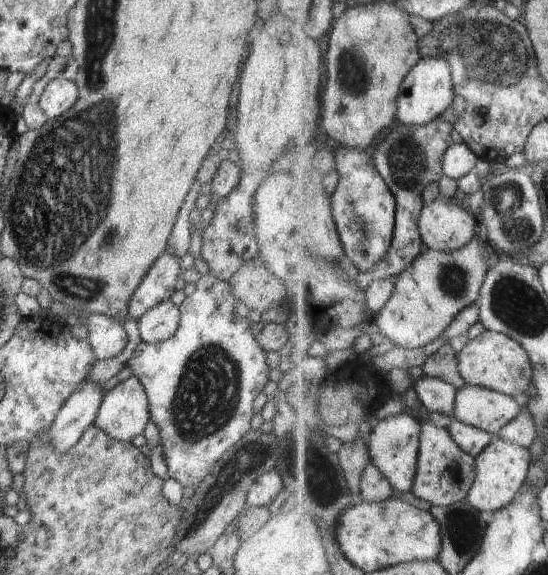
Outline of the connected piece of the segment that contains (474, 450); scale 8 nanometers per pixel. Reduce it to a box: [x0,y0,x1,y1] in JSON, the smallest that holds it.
[448,418,496,458]

